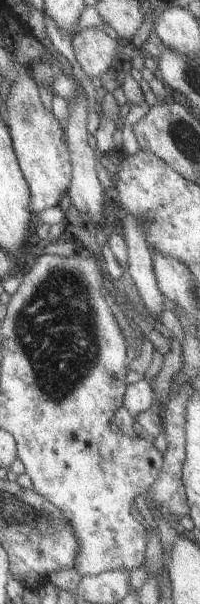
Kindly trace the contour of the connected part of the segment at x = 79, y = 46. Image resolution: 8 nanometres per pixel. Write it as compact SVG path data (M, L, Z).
M81 28L72 37L77 63L90 77L103 77L115 61L119 39L108 29Z

